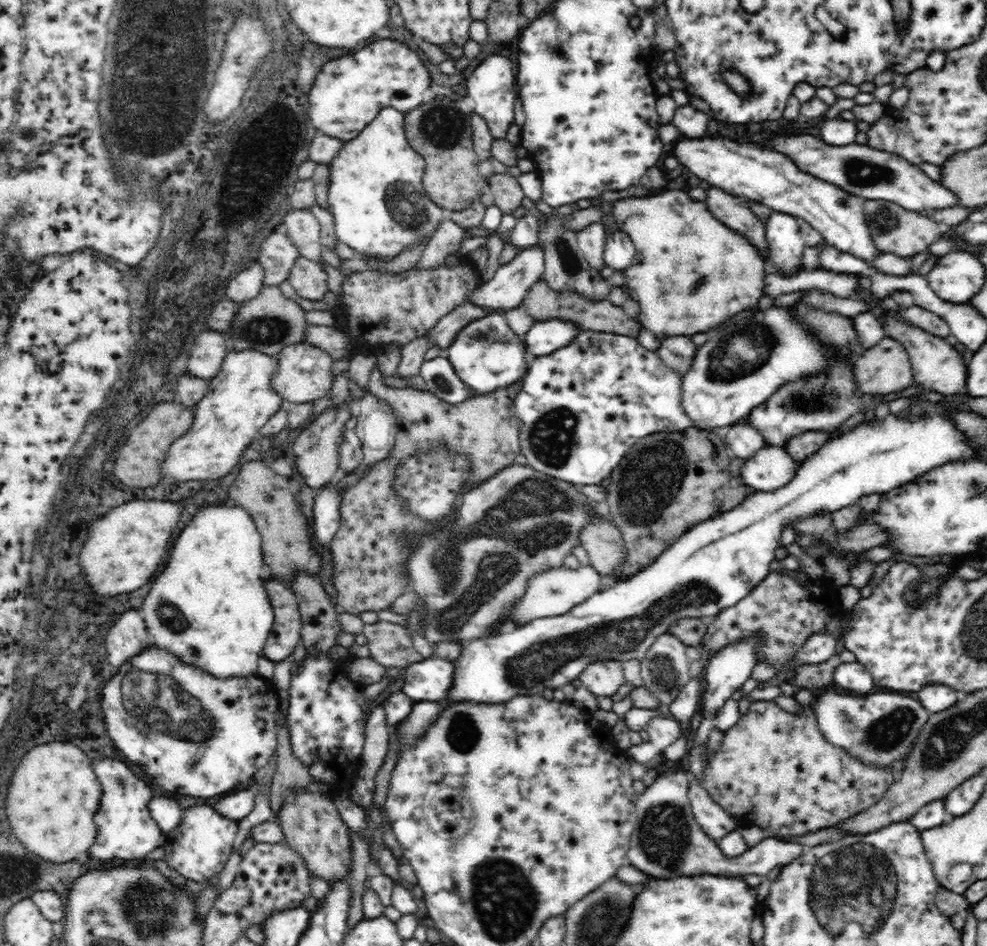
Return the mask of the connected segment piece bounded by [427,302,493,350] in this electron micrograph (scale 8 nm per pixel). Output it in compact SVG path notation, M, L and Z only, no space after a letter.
M465 302L452 309L445 317L440 318L437 325L427 336L438 348L447 349L455 336L468 324L480 317L492 313L492 308L476 307L476 304Z

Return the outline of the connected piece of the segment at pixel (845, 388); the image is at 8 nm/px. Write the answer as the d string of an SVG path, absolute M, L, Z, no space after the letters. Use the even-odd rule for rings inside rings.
M850 360L836 364L828 374L800 380L786 384L780 388L774 396L770 396L764 405L754 408L750 414L744 418L755 430L759 430L768 445L780 446L791 439L792 434L800 435L808 430L820 430L820 432L832 432L840 424L844 424L852 414L864 410L864 408L874 408L882 396L858 396L854 388L854 376L852 376L852 364Z

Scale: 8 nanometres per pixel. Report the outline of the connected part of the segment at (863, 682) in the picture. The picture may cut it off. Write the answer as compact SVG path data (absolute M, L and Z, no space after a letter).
M858 661L840 664L834 672L834 684L854 695L867 695L876 688L870 672Z

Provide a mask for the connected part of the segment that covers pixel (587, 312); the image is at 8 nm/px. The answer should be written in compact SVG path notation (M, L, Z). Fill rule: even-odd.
M544 279L532 284L521 305L535 321L571 320L583 330L619 333L622 336L635 337L636 340L642 330L641 323L636 318L629 318L622 307L612 304L610 300L590 300L584 299L584 296L578 295L576 292L556 292L548 287Z

